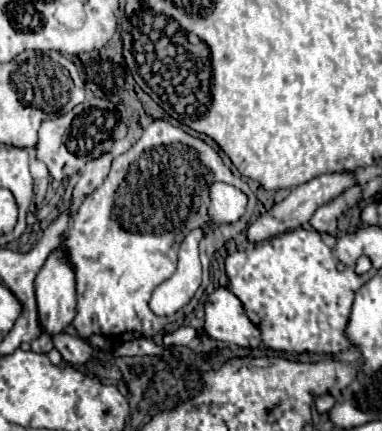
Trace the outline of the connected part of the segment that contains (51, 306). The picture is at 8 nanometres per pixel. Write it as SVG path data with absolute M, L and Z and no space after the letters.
M58 249L54 251L40 273L36 275L36 301L38 301L38 319L40 319L40 335L32 341L32 351L36 353L50 353L54 349L54 335L62 333L72 319L76 317L76 281L74 281L74 271L64 259L64 251Z

